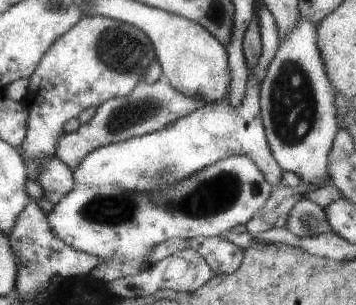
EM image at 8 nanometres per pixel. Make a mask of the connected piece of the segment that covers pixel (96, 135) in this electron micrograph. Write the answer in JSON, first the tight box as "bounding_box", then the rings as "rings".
{"bounding_box":[55,76,206,171],"rings":[[[163,76],[151,83],[138,82],[128,94],[109,98],[100,103],[92,117],[87,122],[81,123],[76,130],[64,132],[60,136],[60,140],[56,142],[55,156],[72,171],[80,164],[80,158],[84,158],[88,152],[106,144],[125,141],[157,131],[179,118],[184,118],[186,114],[192,114],[196,108],[205,104],[206,102],[202,102],[200,98],[184,96],[172,88]]]}

